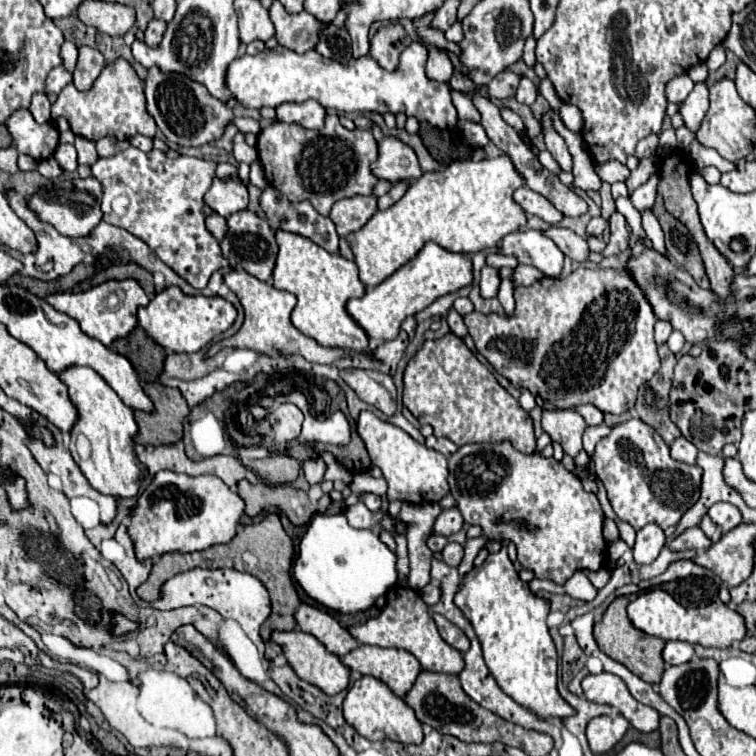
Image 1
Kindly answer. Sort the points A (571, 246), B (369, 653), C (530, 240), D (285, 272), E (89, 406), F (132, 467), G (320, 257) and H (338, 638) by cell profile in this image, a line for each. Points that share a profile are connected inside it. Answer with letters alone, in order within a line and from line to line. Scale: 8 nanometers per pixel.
A
B
C
D G
E F
H

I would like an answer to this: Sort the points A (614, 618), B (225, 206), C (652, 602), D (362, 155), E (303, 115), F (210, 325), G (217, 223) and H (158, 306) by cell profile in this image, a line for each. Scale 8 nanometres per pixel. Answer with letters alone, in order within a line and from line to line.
A
B
C
D
E
F H
G

